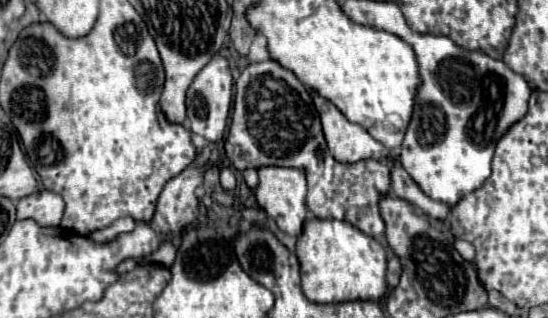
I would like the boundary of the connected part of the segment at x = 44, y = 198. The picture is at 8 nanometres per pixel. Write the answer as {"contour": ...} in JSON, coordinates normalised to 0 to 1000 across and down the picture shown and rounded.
{"contour":[[[71,597],[31,635],[31,686],[60,686],[71,711],[108,711],[119,635],[93,597]]]}

